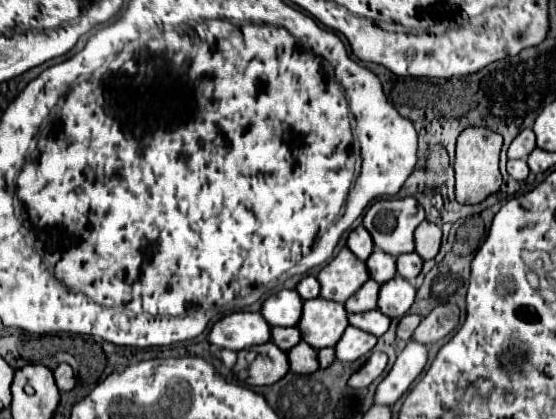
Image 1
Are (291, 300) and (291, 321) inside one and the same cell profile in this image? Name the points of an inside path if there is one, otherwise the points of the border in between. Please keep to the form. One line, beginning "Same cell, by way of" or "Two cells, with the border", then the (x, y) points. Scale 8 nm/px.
Same cell, by way of (289, 311)

